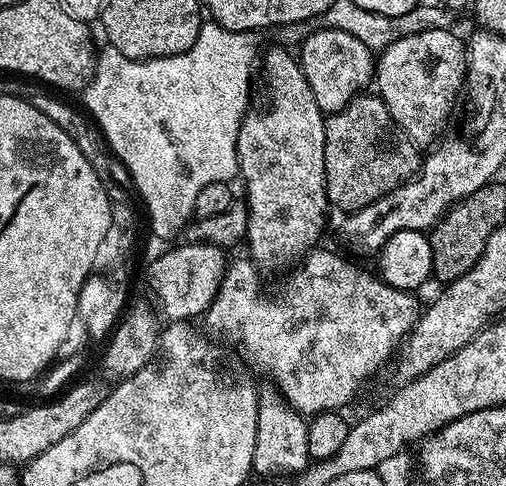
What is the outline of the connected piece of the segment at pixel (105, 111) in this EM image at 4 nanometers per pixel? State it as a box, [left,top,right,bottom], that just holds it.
[82,22,258,242]

